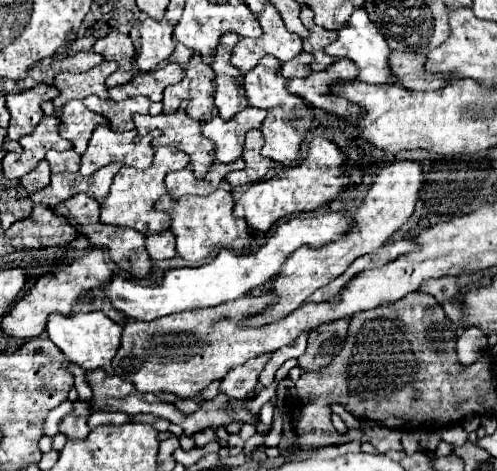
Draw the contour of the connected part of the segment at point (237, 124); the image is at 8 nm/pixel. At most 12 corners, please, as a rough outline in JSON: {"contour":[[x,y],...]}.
{"contour":[[247,107],[231,121],[203,123],[219,163],[241,157],[245,135],[265,111]]}

